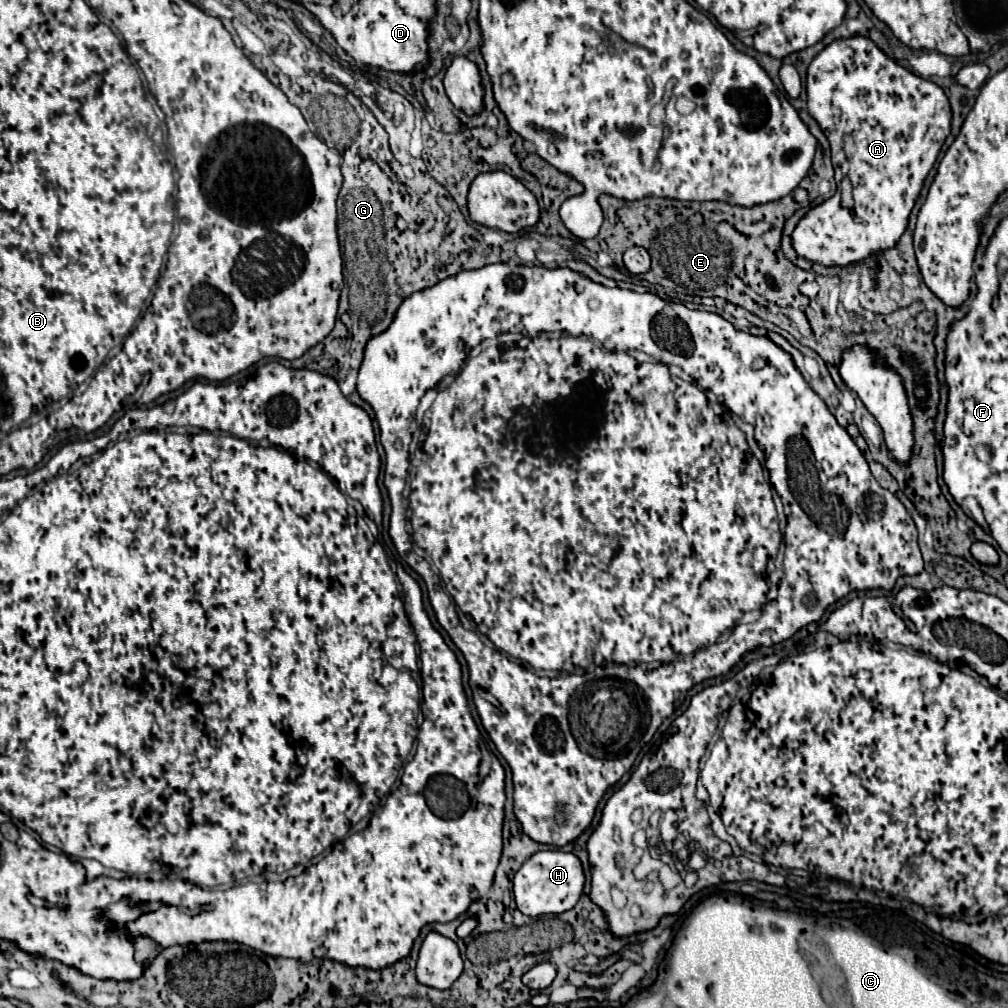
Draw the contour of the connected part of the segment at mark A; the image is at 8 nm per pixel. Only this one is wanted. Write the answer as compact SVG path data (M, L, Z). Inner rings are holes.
M860 35L836 39L812 59L806 73L806 93L808 113L818 121L820 129L830 141L838 189L830 199L812 207L798 221L792 231L792 247L800 257L826 267L846 267L862 263L892 249L906 231L908 217L920 195L924 179L934 167L938 153L946 137L950 135L950 101L936 83L900 67L896 61L886 57L870 39ZM844 177L852 181L852 209L842 205L840 183ZM854 217L860 217L862 221L854 223Z

